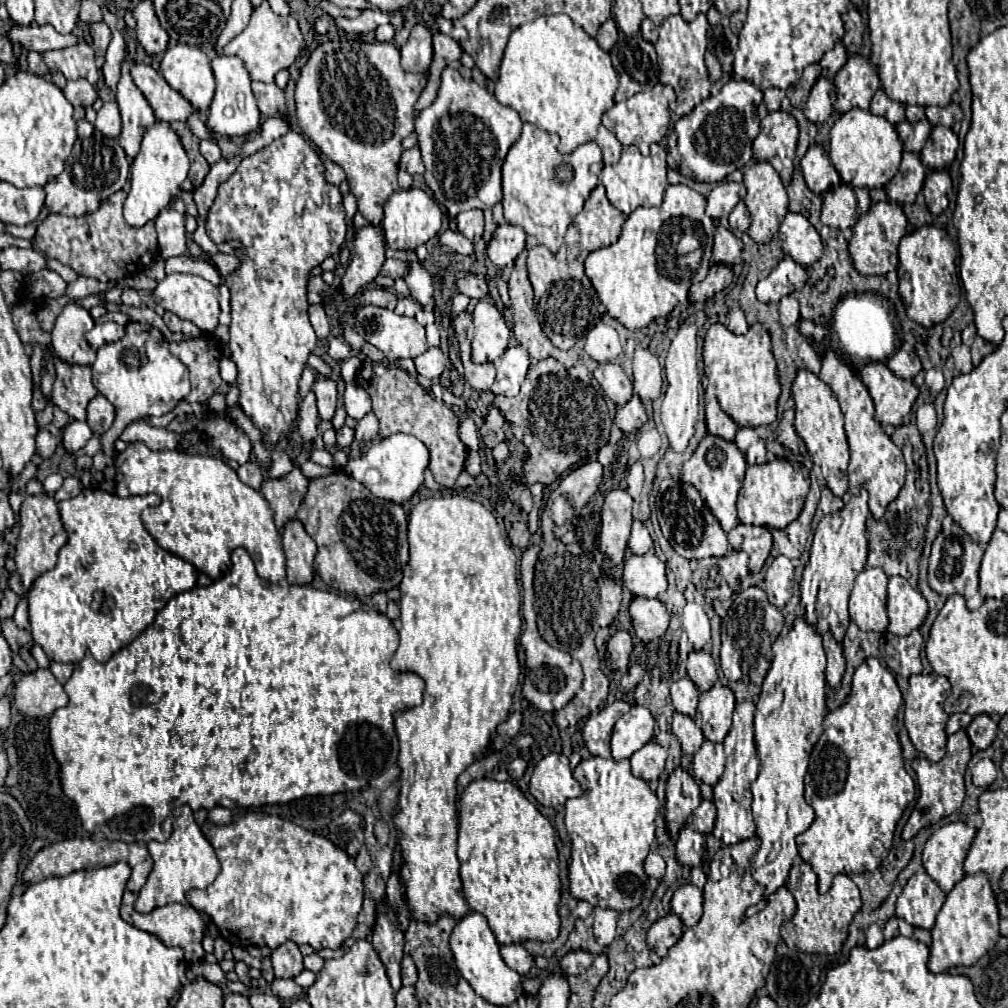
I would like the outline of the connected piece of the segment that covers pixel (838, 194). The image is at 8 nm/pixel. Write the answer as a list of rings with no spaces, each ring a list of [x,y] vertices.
[[[842,183],[836,189],[830,189],[822,197],[822,217],[824,225],[848,229],[858,219],[858,199],[850,185]]]

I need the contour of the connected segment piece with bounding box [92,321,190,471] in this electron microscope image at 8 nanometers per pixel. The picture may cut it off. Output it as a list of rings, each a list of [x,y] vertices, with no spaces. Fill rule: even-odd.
[[[132,321],[126,325],[126,335],[120,341],[108,347],[100,347],[98,357],[92,365],[92,375],[96,389],[116,409],[112,427],[102,435],[102,452],[92,457],[93,468],[98,471],[113,464],[114,441],[130,423],[142,421],[146,417],[166,415],[174,411],[174,407],[190,393],[186,365],[170,355],[166,337],[148,323]]]

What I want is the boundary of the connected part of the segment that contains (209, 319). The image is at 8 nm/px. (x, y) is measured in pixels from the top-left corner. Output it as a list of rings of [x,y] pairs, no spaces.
[[[172,273],[168,275],[164,281],[158,283],[158,287],[152,293],[154,301],[158,305],[162,305],[166,311],[178,315],[180,319],[188,319],[192,323],[196,323],[204,333],[212,333],[218,325],[218,315],[220,315],[220,307],[218,307],[218,287],[212,285],[210,281],[198,277],[198,275],[190,275],[190,273]]]

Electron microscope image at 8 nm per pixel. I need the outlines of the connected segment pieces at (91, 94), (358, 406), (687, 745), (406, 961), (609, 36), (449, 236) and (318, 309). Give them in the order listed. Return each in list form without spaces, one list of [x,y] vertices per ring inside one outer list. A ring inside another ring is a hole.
[[[76,79],[76,81],[68,81],[64,87],[64,97],[72,103],[72,105],[82,105],[88,107],[94,103],[96,99],[96,91],[94,87],[84,81],[84,79]]]
[[[356,381],[346,383],[344,387],[344,409],[354,419],[362,419],[366,413],[372,411],[368,393]]]
[[[674,713],[672,733],[678,737],[678,741],[682,743],[682,751],[688,755],[694,755],[696,749],[700,749],[700,745],[704,741],[702,729],[694,723],[692,717],[688,717],[684,713]]]
[[[404,955],[404,959],[402,959],[402,985],[414,985],[416,979],[418,979],[416,965],[410,955]]]
[[[608,19],[606,23],[602,23],[602,25],[600,25],[596,41],[598,41],[598,45],[600,45],[604,51],[610,51],[610,49],[612,49],[612,45],[616,43],[616,39],[618,39],[616,23],[614,23],[614,19]]]
[[[456,231],[442,233],[440,245],[442,245],[442,251],[446,251],[446,253],[462,253],[462,255],[474,253],[474,243],[466,237],[460,237],[460,233],[456,233]]]
[[[310,305],[310,323],[318,335],[318,339],[328,337],[328,317],[324,311],[324,305]]]

